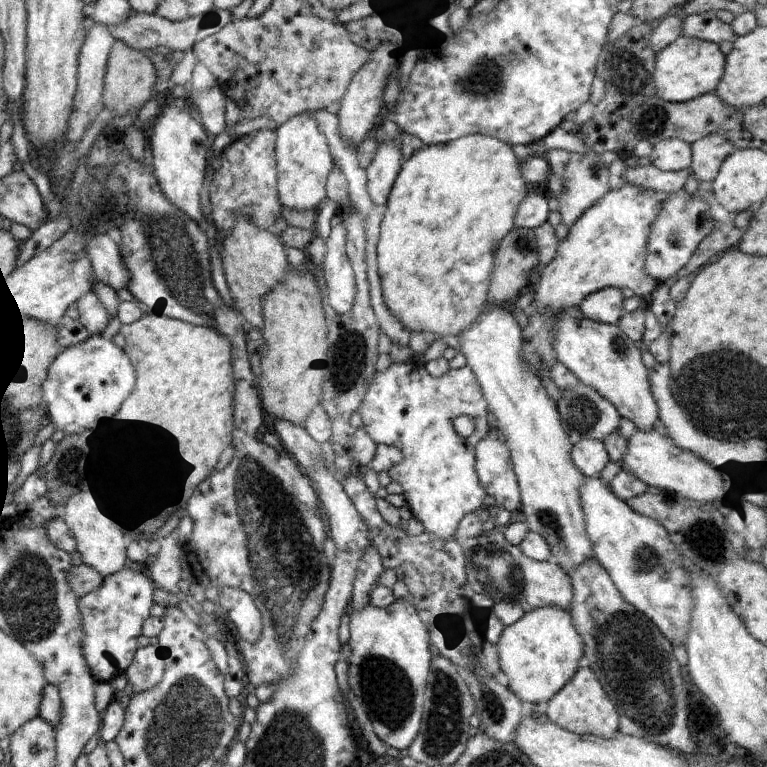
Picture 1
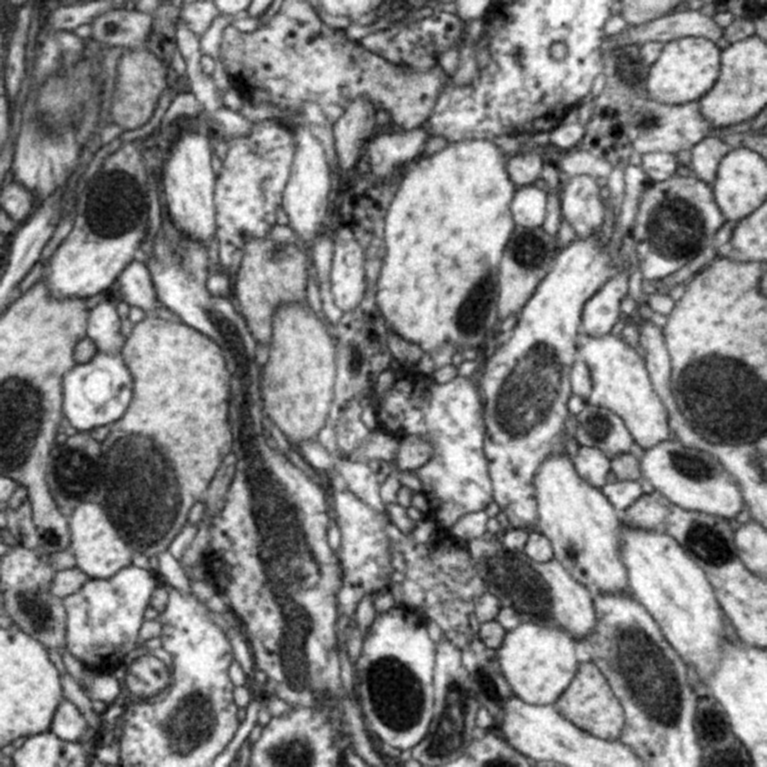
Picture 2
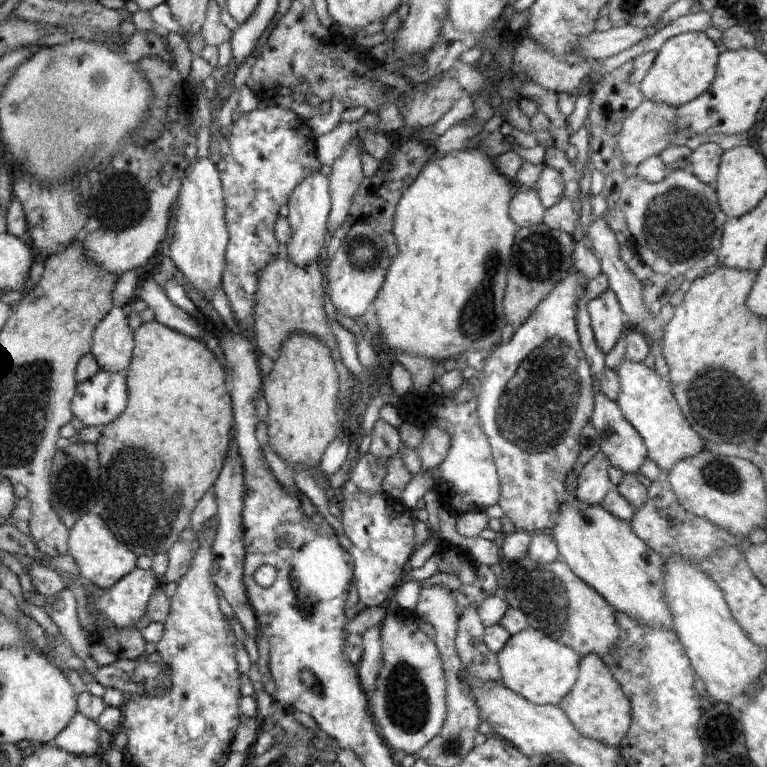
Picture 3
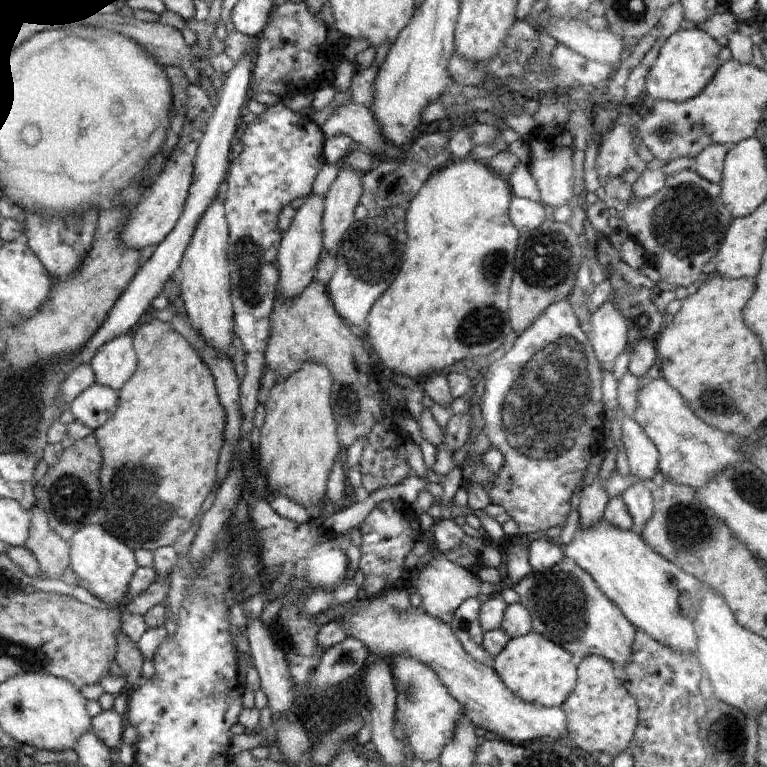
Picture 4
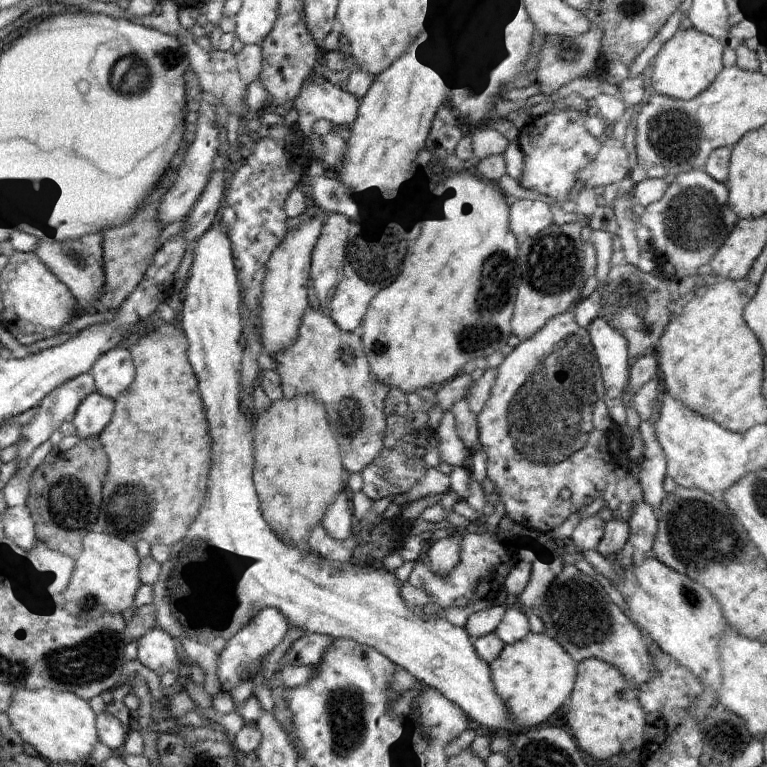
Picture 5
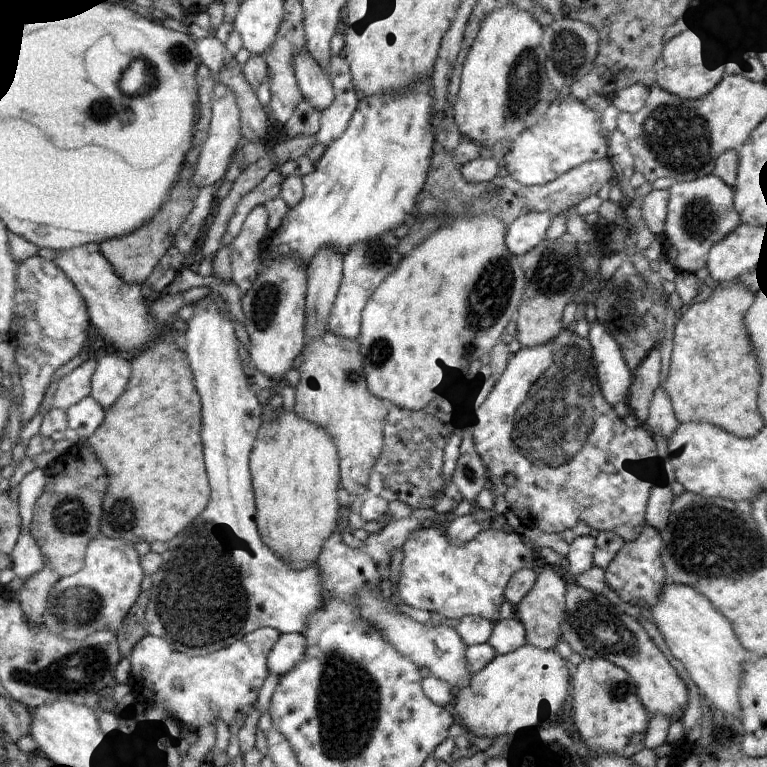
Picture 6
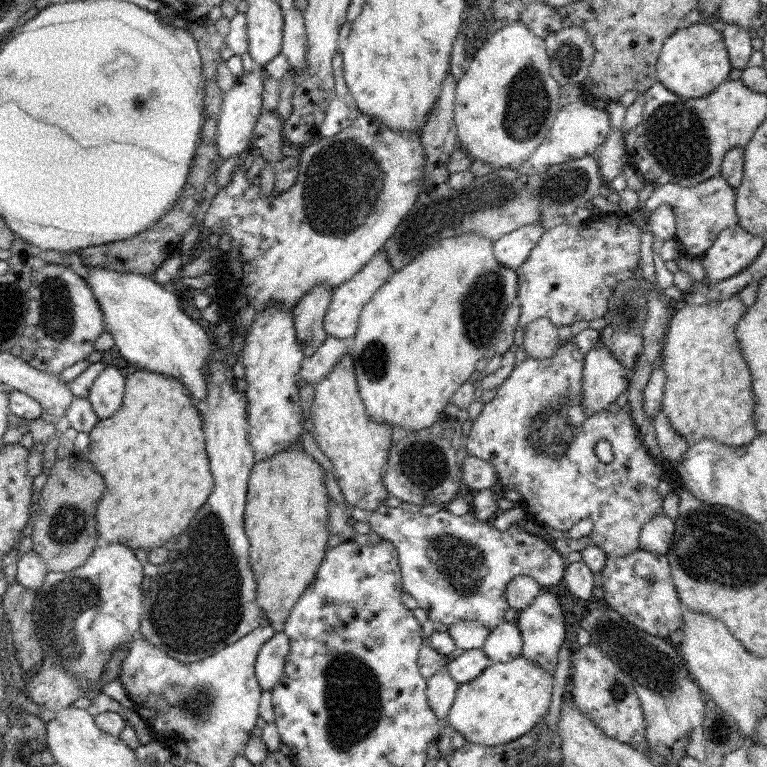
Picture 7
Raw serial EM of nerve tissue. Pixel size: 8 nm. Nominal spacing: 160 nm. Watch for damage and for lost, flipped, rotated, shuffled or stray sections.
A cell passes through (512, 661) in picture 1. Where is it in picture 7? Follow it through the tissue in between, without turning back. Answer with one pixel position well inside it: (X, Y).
(509, 700)

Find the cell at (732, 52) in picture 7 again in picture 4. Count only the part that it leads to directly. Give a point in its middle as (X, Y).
(699, 1)

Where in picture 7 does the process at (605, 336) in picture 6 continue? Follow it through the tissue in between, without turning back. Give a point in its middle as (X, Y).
(605, 380)

